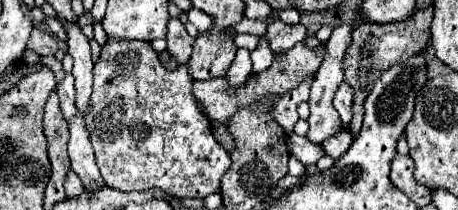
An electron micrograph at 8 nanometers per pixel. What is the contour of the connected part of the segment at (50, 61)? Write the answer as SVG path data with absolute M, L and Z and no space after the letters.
M43 56L43 58L39 60L39 64L41 64L41 66L47 66L47 68L51 68L51 70L55 72L55 76L57 76L57 82L61 80L61 74L65 74L65 72L63 72L63 66L61 66L61 62L59 62L55 56Z

